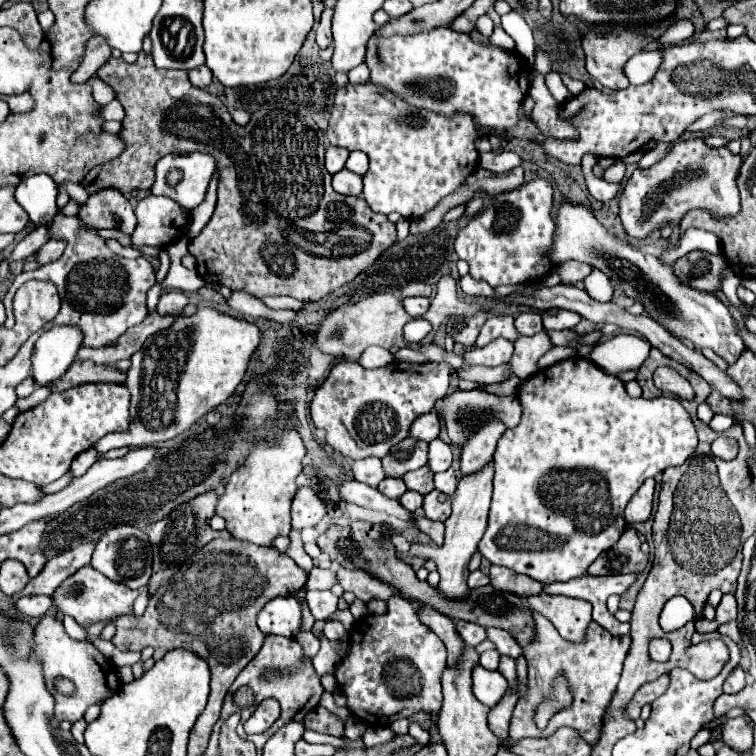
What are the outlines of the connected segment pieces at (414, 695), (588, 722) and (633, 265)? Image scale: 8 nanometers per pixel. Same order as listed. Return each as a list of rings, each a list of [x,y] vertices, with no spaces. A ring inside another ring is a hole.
[[[392,596],[388,600],[388,610],[382,616],[366,614],[364,618],[356,620],[352,632],[350,632],[350,652],[342,658],[342,662],[336,668],[336,680],[340,690],[346,696],[348,710],[358,716],[360,720],[372,724],[394,722],[398,718],[408,718],[414,712],[440,712],[442,706],[442,686],[440,678],[446,668],[446,646],[440,642],[440,638],[420,622],[418,610],[402,596]]]
[[[534,614],[536,620],[536,640],[524,648],[524,656],[528,660],[528,676],[530,676],[530,690],[526,696],[522,696],[514,708],[512,720],[510,720],[510,740],[518,738],[548,738],[558,728],[574,728],[590,746],[594,746],[600,740],[600,730],[604,726],[606,710],[612,702],[612,692],[616,690],[620,682],[622,672],[622,660],[626,656],[626,650],[630,648],[632,638],[630,636],[614,636],[608,630],[604,630],[598,622],[590,622],[586,640],[576,644],[560,638],[560,634],[554,630],[552,622],[548,622],[542,614]],[[556,676],[564,676],[572,694],[572,704],[560,712],[556,712],[546,730],[538,730],[534,722],[536,708],[544,702],[544,698],[552,690],[552,682]]]
[[[564,204],[560,208],[556,242],[550,250],[550,258],[554,260],[554,264],[560,264],[564,260],[578,260],[602,270],[612,280],[612,284],[622,286],[628,298],[640,302],[652,320],[662,324],[676,338],[690,340],[696,350],[710,348],[730,364],[730,356],[740,356],[746,348],[740,336],[740,328],[722,300],[718,300],[714,294],[684,286],[684,282],[676,278],[672,266],[664,264],[656,256],[642,254],[630,248],[628,242],[606,232],[606,228],[584,206]]]

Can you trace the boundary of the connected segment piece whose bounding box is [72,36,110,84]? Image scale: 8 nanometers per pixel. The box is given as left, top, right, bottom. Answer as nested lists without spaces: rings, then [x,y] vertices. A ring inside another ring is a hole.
[[[94,36],[94,38],[88,40],[88,44],[86,44],[84,58],[82,58],[78,70],[74,70],[72,82],[82,84],[82,82],[86,82],[88,78],[96,76],[96,70],[98,70],[108,58],[110,58],[110,48],[108,48],[108,44],[104,42],[104,38],[96,38],[96,36]]]

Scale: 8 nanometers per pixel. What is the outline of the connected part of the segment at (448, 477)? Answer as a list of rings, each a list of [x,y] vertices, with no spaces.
[[[448,468],[446,472],[440,472],[440,474],[434,474],[434,488],[436,490],[442,490],[444,494],[452,496],[454,490],[456,490],[456,474],[452,468]]]

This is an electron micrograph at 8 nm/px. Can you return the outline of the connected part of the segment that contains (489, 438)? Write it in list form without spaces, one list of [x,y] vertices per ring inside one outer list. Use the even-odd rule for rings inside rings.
[[[496,418],[482,424],[480,430],[470,436],[470,440],[462,448],[462,460],[460,460],[460,472],[462,476],[480,472],[486,464],[490,464],[492,454],[496,450],[496,442],[504,434],[504,424]]]

